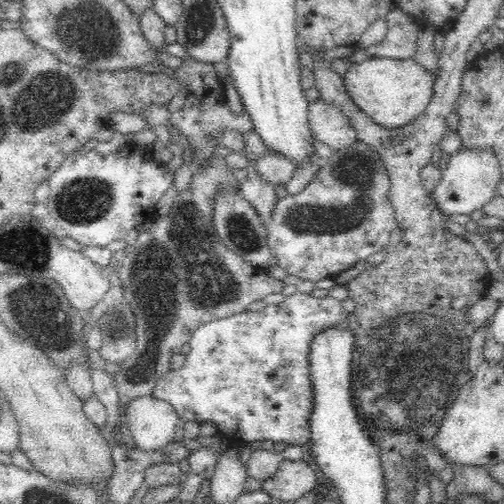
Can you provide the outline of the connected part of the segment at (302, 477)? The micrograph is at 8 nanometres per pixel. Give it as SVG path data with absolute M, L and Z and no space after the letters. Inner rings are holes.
M284 459L280 462L276 475L261 483L261 489L276 501L293 503L318 488L316 475L316 471L305 461Z

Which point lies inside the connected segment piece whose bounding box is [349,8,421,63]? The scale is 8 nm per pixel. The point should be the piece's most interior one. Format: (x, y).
(399, 43)

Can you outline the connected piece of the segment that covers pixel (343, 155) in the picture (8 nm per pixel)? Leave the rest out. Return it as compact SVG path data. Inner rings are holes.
M357 140L350 148L340 148L333 156L322 161L321 167L318 169L316 176L302 189L302 192L296 196L284 196L277 198L274 210L272 210L272 218L268 224L267 230L267 246L271 251L271 257L276 259L277 266L288 271L290 279L299 281L310 281L312 283L321 280L335 279L341 272L347 268L352 268L357 262L366 261L374 252L382 251L389 244L390 236L393 230L397 228L394 216L394 208L390 201L391 182L386 172L384 163L377 152L374 152L367 144Z

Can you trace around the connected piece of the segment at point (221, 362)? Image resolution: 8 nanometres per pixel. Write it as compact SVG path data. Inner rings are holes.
M296 291L279 305L266 305L261 311L244 310L228 318L204 322L191 337L190 352L182 367L164 372L151 395L170 403L182 421L198 424L210 422L218 433L227 436L233 444L270 440L304 448L310 440L310 416L314 404L308 363L311 345L323 331L348 324L349 314L342 307L342 301Z

